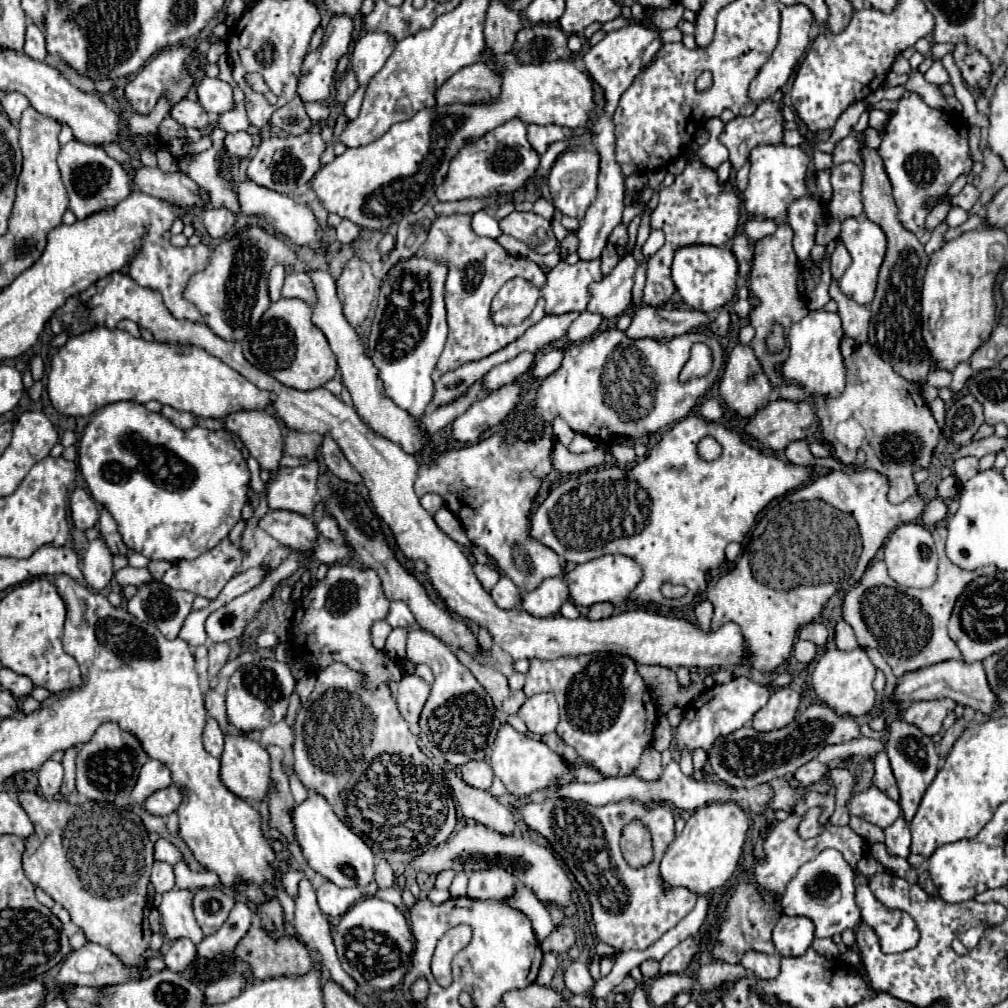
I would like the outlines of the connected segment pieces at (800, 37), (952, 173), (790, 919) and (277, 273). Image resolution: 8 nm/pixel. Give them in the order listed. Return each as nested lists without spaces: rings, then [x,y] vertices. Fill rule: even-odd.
[[[804,4],[786,6],[786,8],[782,10],[782,24],[780,24],[780,40],[778,40],[778,46],[776,46],[776,50],[772,52],[772,56],[768,58],[768,62],[762,66],[760,74],[752,80],[750,90],[748,90],[750,98],[752,98],[756,104],[760,104],[762,100],[768,100],[776,90],[780,90],[780,88],[788,82],[792,70],[796,68],[798,60],[804,56],[804,52],[806,52],[806,48],[808,48],[808,44],[810,44],[810,28],[812,28],[812,24],[814,24],[812,12],[810,12]]]
[[[910,94],[900,100],[898,110],[890,114],[890,120],[882,132],[878,154],[894,188],[900,222],[904,222],[904,226],[908,226],[914,234],[922,232],[924,218],[928,214],[924,200],[944,196],[960,174],[970,174],[974,164],[968,146],[968,124],[950,116],[952,114],[946,110],[934,110],[924,104],[918,94]]]
[[[786,916],[776,922],[772,936],[780,956],[800,956],[814,940],[814,924],[804,916]]]
[[[274,266],[272,272],[270,272],[270,300],[272,302],[280,300],[282,284],[284,284],[284,268],[282,266]]]

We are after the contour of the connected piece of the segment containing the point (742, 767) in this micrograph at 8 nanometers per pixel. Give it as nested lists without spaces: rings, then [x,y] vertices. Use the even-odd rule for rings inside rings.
[[[814,704],[814,706],[808,706],[804,712],[800,712],[796,716],[796,720],[792,724],[788,724],[786,728],[780,728],[780,730],[774,730],[774,732],[756,732],[752,726],[744,726],[744,728],[728,734],[724,738],[718,738],[712,744],[712,748],[710,748],[708,762],[710,762],[710,766],[714,770],[714,774],[722,782],[726,782],[728,786],[734,786],[734,788],[752,788],[756,784],[770,782],[772,778],[782,778],[786,774],[794,774],[800,766],[804,766],[806,762],[814,760],[824,746],[842,744],[842,742],[848,742],[848,740],[854,740],[854,738],[860,738],[860,726],[858,726],[858,722],[854,718],[850,718],[850,716],[838,716],[828,706]]]

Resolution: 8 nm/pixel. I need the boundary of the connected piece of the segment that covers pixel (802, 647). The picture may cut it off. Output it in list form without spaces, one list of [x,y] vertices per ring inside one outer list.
[[[798,640],[796,646],[794,646],[794,656],[796,656],[798,662],[808,664],[808,662],[816,656],[816,644],[812,644],[812,642],[804,642],[804,640]]]

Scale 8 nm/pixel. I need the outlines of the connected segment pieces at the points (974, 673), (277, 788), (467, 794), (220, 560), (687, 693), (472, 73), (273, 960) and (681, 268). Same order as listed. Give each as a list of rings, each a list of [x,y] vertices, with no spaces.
[[[946,660],[912,672],[904,672],[896,682],[894,692],[888,696],[888,700],[898,704],[910,704],[918,700],[938,700],[938,698],[952,698],[954,702],[962,706],[970,706],[982,714],[990,714],[992,710],[996,710],[996,696],[988,686],[982,662],[968,664],[964,660]]]
[[[266,746],[270,754],[270,778],[272,778],[272,788],[270,788],[270,816],[268,816],[268,826],[276,828],[282,832],[284,842],[292,842],[292,822],[290,822],[290,808],[294,806],[294,798],[290,794],[288,786],[288,776],[282,770],[282,758],[284,750],[280,746]]]
[[[454,772],[446,774],[454,796],[468,820],[474,820],[478,824],[484,824],[486,828],[510,836],[516,834],[516,818],[510,808],[500,804],[490,792],[486,790],[476,790],[468,784],[462,782],[462,778]]]
[[[228,538],[224,542],[220,542],[220,546],[200,554],[194,560],[184,560],[184,562],[176,562],[172,564],[172,568],[164,574],[162,582],[174,590],[188,590],[194,592],[198,596],[206,596],[206,598],[216,598],[216,594],[220,594],[220,590],[224,588],[224,584],[236,574],[236,568],[242,564],[246,554],[240,554],[240,546],[232,544]]]
[[[638,666],[638,674],[644,678],[652,700],[658,706],[660,714],[666,714],[672,706],[688,706],[704,692],[704,684],[690,684],[688,688],[680,688],[676,674],[664,666]]]
[[[484,62],[470,64],[452,74],[434,90],[438,106],[452,102],[494,102],[500,92],[500,78]]]
[[[254,922],[246,932],[246,936],[238,942],[236,956],[252,966],[254,978],[258,980],[276,978],[276,976],[300,976],[312,968],[312,956],[296,936],[282,934],[280,938],[272,938],[258,922]]]
[[[708,244],[682,246],[674,252],[672,280],[678,288],[678,294],[682,296],[682,302],[686,302],[690,308],[712,312],[724,306],[734,296],[738,280],[738,262],[728,246],[726,248]]]

